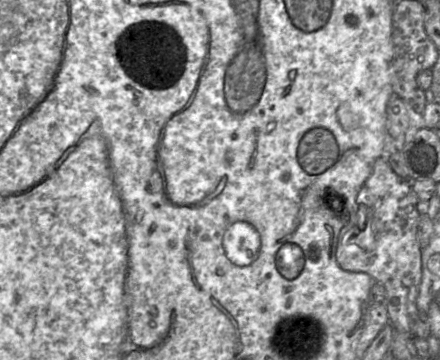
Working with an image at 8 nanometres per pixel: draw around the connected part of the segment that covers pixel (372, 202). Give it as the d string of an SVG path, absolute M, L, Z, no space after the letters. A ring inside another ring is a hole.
M380 156L357 194L358 211L349 216L348 224L343 225L336 249L336 261L340 268L367 273L384 286L389 323L395 331L412 335L418 317L416 299L422 277L422 249L417 240L418 201L411 181L395 174L387 157Z

